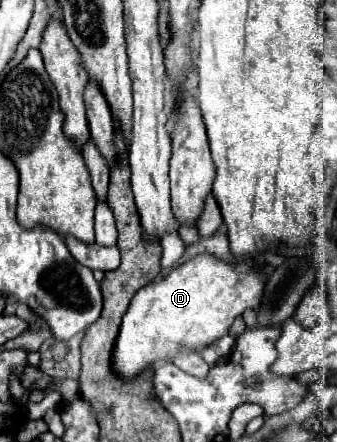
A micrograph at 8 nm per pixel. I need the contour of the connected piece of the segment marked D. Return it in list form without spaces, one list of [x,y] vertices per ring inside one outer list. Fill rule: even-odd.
[[[197,256],[177,266],[161,282],[147,284],[133,296],[113,346],[111,370],[131,380],[155,364],[173,362],[183,350],[201,352],[223,338],[247,308],[259,310],[261,294],[263,270],[259,268],[237,270],[213,256]]]

